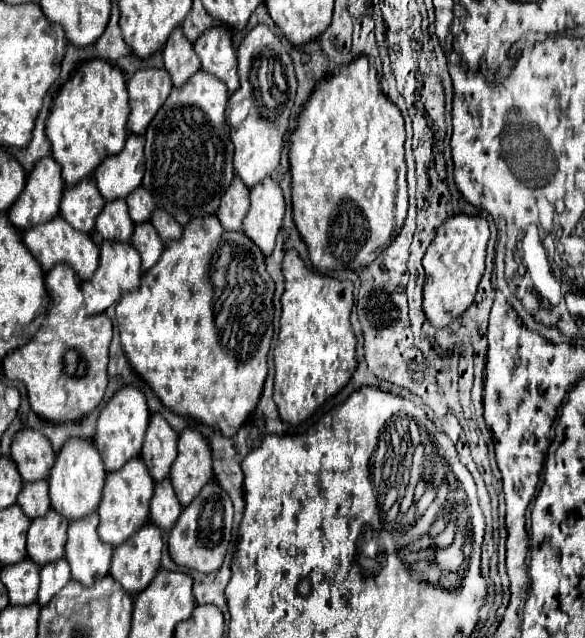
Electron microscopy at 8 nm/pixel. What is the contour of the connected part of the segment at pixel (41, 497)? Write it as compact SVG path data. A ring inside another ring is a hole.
M44 479L32 481L32 483L24 483L24 489L20 491L18 505L24 509L24 513L28 513L30 519L42 517L48 511L48 507L50 507L48 483Z

